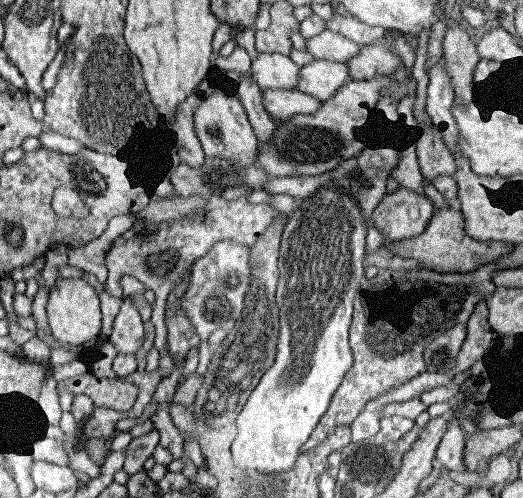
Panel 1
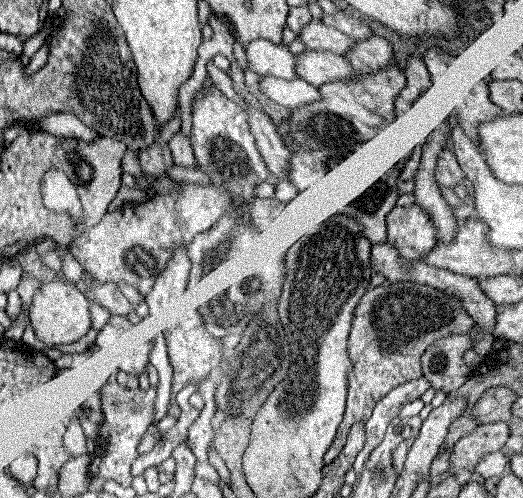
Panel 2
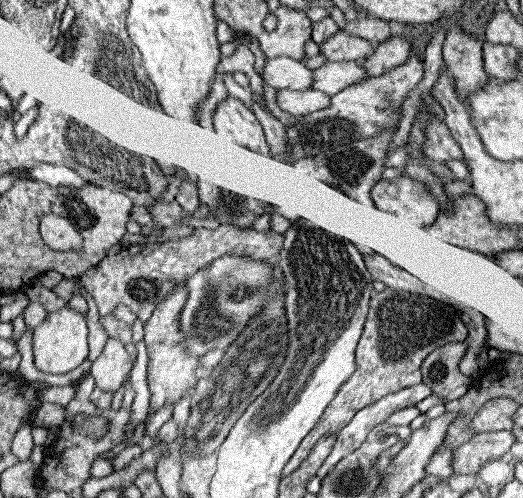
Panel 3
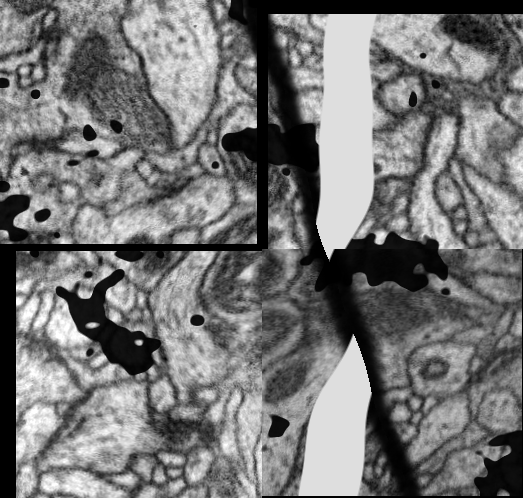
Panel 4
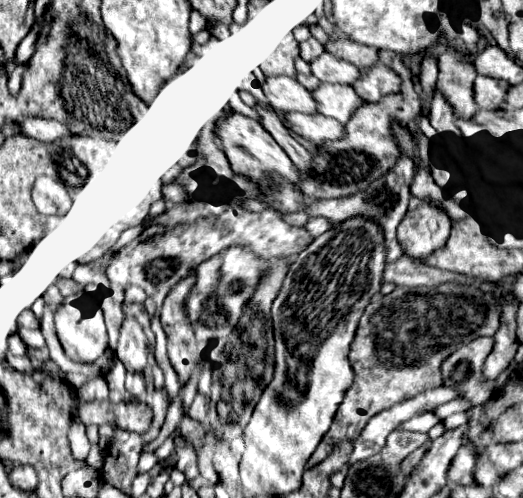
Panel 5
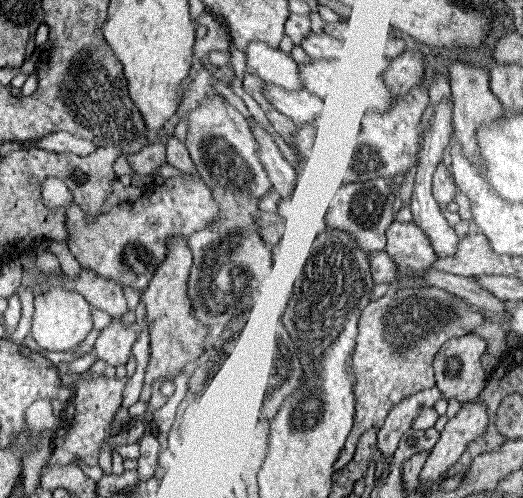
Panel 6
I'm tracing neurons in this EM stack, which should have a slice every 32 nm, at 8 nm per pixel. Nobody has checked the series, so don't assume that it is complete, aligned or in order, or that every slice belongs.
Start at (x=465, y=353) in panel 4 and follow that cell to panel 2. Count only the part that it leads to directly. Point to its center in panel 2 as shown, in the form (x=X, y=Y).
(x=442, y=363)

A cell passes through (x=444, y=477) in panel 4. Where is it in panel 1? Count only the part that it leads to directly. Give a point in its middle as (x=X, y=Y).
(x=480, y=447)

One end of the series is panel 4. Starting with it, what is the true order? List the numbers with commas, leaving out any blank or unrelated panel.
4, 6, 2, 3, 5, 1

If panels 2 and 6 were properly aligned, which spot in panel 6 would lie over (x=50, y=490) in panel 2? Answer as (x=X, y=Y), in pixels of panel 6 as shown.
(x=13, y=455)

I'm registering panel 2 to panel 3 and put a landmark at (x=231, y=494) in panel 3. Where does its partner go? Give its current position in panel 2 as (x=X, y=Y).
(x=268, y=470)

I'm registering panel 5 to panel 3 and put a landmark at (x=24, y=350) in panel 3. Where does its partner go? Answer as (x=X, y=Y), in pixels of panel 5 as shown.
(x=49, y=339)

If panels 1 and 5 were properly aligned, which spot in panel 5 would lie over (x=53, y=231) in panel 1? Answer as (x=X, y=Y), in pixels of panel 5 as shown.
(x=36, y=226)

